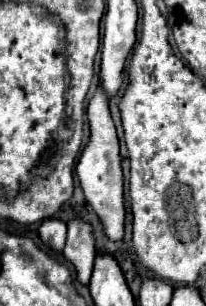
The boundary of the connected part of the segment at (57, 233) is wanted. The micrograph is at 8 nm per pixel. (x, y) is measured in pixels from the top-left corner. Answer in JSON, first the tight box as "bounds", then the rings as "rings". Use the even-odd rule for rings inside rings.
{"bounds":[40,219,66,251],"rings":[[[46,219],[42,221],[40,229],[40,239],[44,241],[44,245],[48,245],[54,251],[62,251],[64,241],[66,241],[66,223],[60,219]]]}

